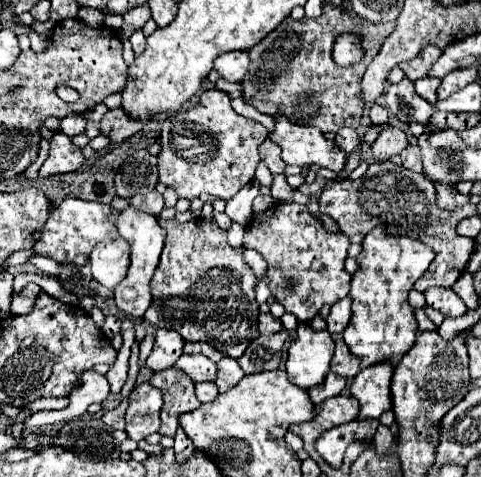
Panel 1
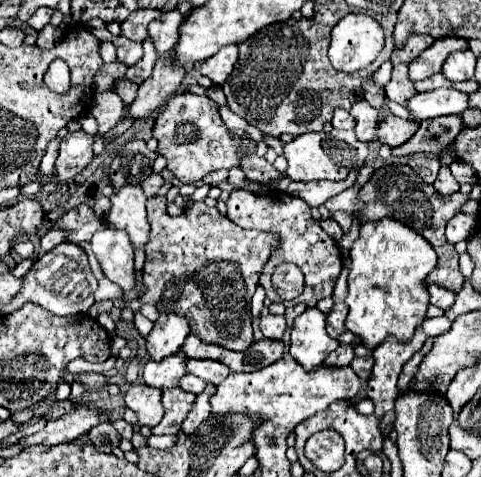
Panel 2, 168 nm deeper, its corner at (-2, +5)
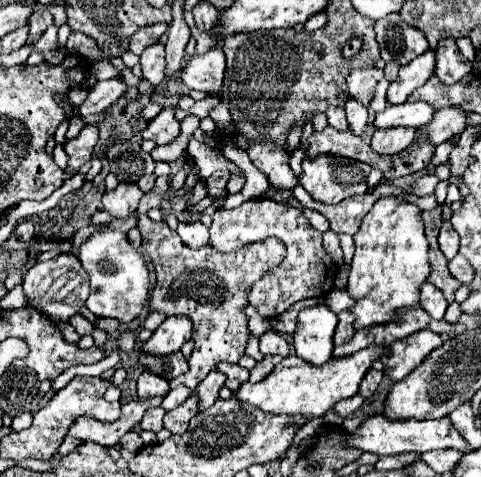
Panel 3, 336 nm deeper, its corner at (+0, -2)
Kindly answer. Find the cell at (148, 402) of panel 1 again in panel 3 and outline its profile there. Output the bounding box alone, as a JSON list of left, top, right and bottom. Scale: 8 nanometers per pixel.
[140,406,164,432]

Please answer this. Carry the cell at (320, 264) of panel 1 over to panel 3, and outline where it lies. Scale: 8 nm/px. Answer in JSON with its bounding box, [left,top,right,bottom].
[210,198,338,318]

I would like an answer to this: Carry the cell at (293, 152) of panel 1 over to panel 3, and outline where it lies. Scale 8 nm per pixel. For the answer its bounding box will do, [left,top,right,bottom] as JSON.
[300,156,370,204]

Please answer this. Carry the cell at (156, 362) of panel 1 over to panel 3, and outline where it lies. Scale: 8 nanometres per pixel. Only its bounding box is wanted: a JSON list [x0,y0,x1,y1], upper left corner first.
[142,316,192,356]

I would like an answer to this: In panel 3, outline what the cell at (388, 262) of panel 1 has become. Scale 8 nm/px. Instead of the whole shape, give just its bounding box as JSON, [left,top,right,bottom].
[348,196,430,330]

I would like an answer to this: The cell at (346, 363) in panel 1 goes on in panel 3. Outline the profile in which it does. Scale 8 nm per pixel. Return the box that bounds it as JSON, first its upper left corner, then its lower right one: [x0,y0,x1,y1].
[360,368,382,398]

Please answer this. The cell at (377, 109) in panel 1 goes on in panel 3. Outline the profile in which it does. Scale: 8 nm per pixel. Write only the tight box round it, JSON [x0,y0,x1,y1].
[348,70,384,106]

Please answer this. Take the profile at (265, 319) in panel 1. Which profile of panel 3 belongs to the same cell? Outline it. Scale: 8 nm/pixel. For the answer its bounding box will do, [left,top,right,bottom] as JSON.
[260,328,288,356]

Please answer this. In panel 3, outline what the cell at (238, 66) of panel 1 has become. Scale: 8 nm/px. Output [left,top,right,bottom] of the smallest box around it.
[180,48,226,94]

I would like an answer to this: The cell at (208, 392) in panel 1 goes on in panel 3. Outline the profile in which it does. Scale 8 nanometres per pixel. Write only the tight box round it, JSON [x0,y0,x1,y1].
[162,386,192,410]

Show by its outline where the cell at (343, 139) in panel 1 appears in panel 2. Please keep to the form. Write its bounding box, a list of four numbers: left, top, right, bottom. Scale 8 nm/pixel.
[332,107,354,129]

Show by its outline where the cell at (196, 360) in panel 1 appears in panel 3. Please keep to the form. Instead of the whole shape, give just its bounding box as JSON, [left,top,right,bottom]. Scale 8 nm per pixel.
[138,372,170,400]

